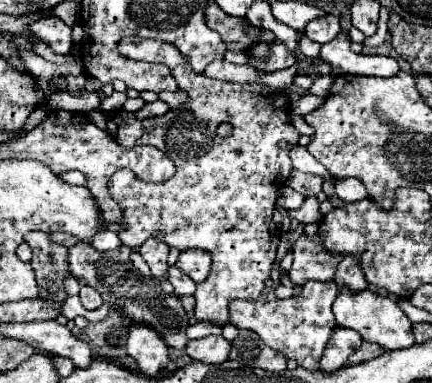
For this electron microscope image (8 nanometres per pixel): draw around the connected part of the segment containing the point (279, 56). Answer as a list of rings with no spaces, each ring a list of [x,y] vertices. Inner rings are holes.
[[[281,41],[271,43],[271,53],[269,53],[267,61],[255,61],[251,57],[251,53],[247,53],[247,57],[249,57],[249,65],[253,65],[259,71],[267,71],[267,73],[277,71],[277,69],[287,69],[297,61],[297,55],[287,51],[287,47]]]

